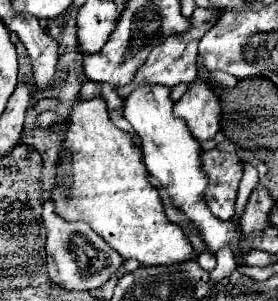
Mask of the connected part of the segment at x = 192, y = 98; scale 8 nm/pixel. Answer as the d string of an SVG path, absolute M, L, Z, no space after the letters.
M195 78L183 98L175 102L173 114L185 118L191 134L205 142L219 132L223 108L211 86L203 78Z

